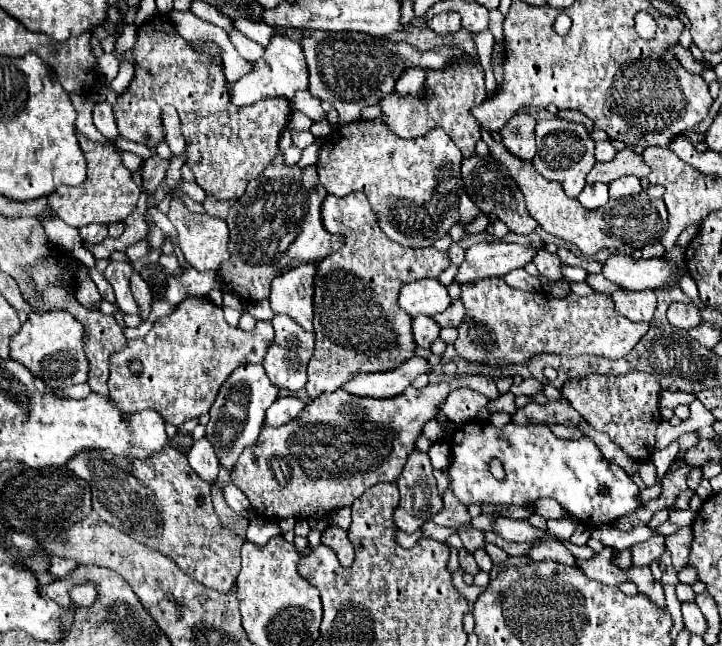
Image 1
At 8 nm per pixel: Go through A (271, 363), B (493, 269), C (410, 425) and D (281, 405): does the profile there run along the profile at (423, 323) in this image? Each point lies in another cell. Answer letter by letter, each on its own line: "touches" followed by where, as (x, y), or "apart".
A: apart
B: apart
C: apart
D: apart

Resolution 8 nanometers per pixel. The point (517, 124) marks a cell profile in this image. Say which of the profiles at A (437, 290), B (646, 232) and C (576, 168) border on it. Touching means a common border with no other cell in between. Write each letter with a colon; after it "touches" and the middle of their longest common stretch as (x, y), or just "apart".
A: apart
B: touches (513, 153)
C: touches (534, 141)

